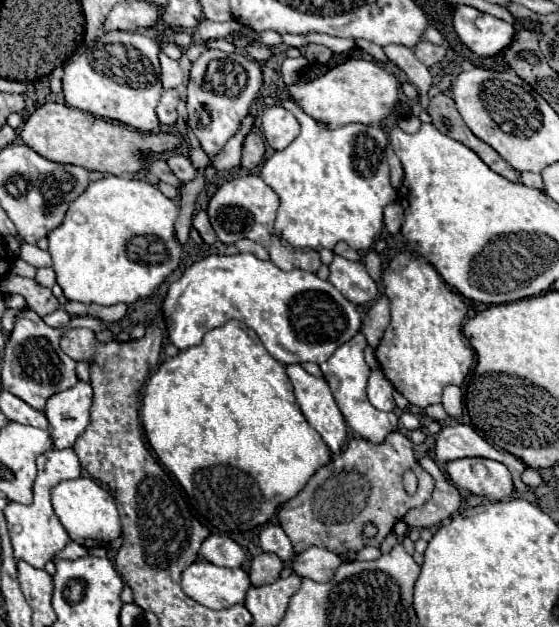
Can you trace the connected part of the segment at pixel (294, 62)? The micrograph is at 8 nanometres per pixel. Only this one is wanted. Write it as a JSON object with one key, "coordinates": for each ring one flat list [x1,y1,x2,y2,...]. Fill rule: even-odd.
{"coordinates":[[303,56,299,58,285,58,281,64,281,74,283,78,297,78,297,74,301,72,301,68,307,66,307,60]]}

